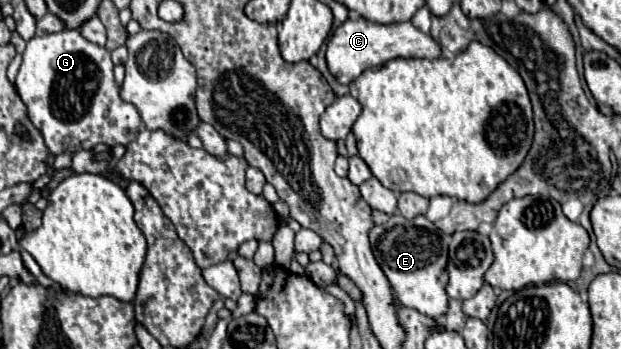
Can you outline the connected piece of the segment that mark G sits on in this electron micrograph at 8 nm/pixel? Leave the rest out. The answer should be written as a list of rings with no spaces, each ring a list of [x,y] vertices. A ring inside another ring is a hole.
[[[80,31],[32,37],[22,53],[16,89],[28,107],[30,121],[42,131],[52,155],[92,149],[98,143],[108,147],[128,145],[142,129],[136,107],[120,97],[120,87],[112,73],[110,51],[96,47],[84,39]]]

